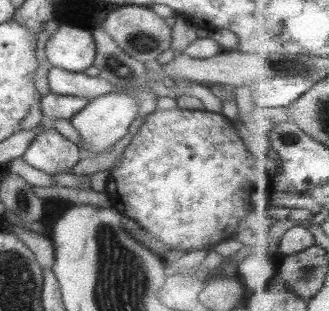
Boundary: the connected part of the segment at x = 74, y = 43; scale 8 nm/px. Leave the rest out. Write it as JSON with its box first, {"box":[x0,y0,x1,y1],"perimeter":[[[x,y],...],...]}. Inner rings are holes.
{"box":[44,24,94,73],"perimeter":[[[67,24],[53,25],[44,52],[46,61],[59,70],[80,73],[94,61],[94,39],[90,29]]]}

